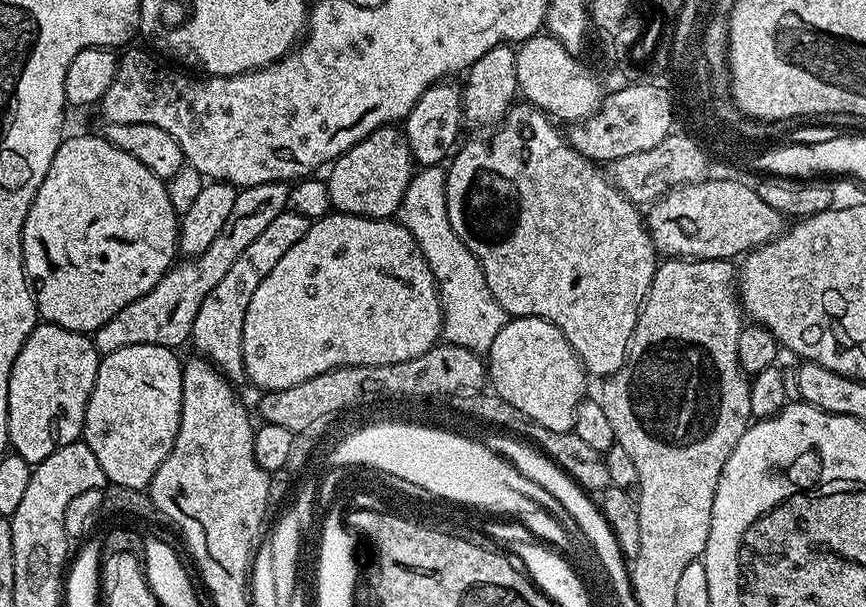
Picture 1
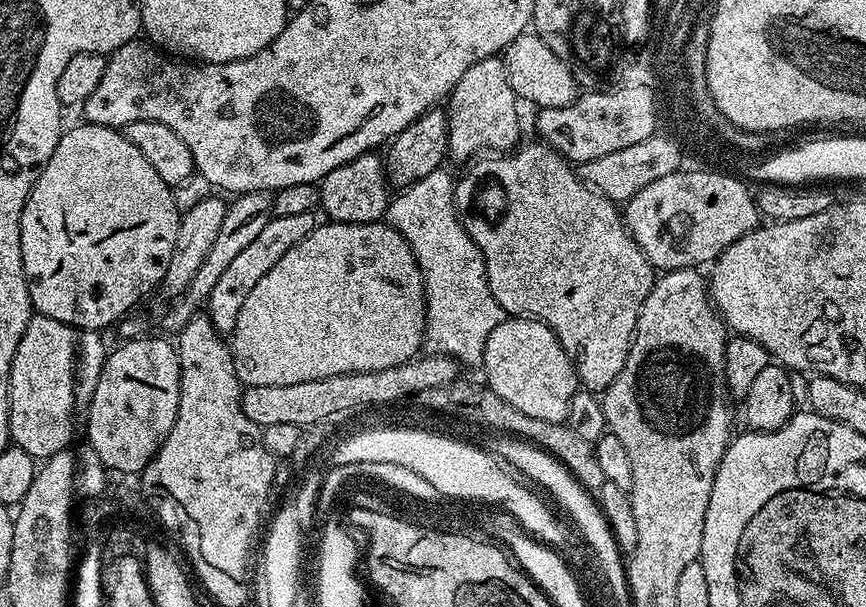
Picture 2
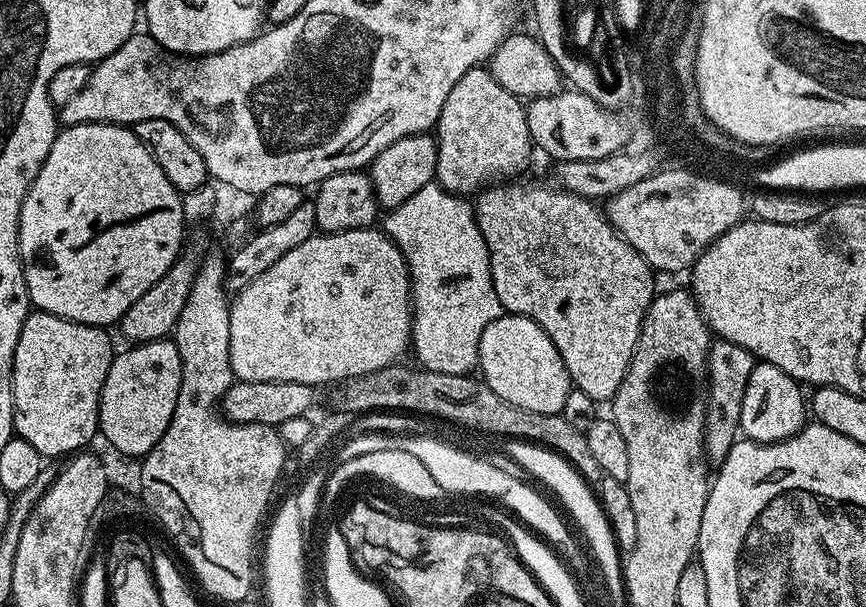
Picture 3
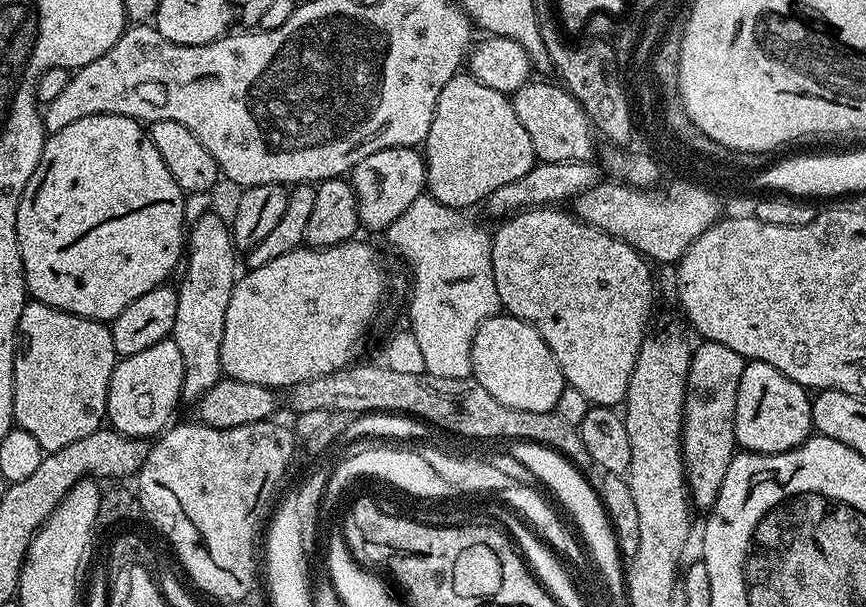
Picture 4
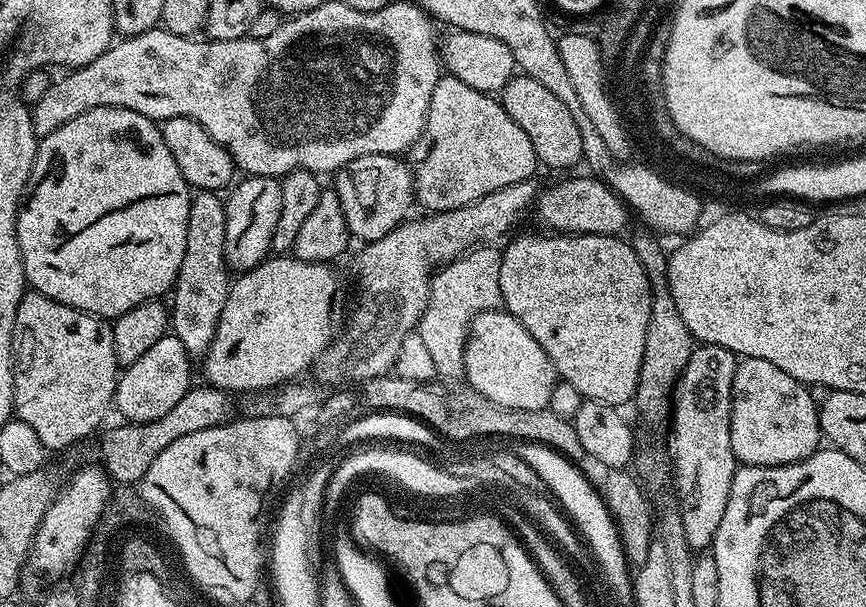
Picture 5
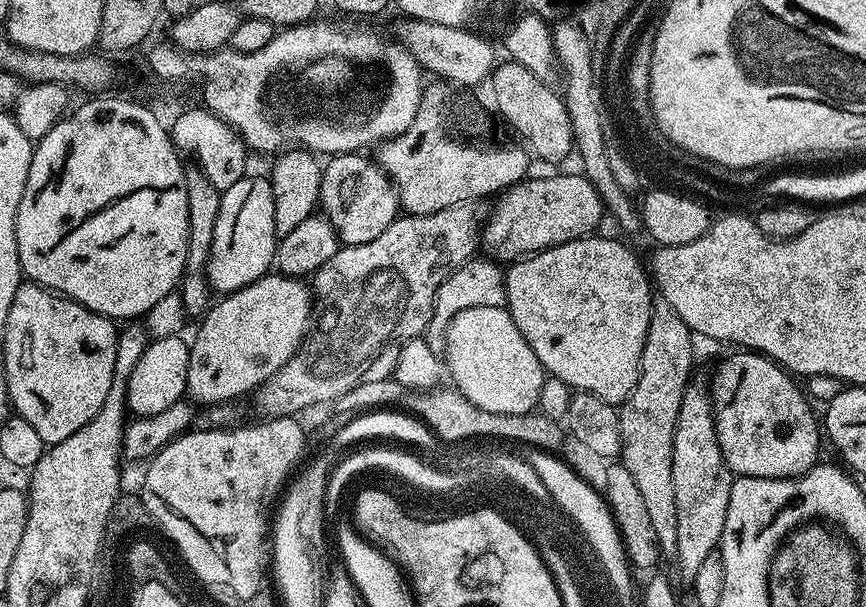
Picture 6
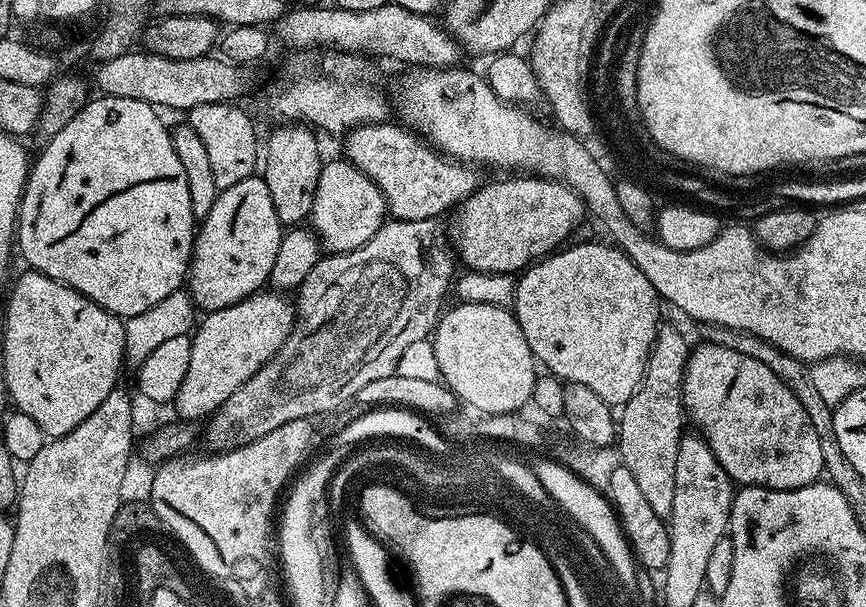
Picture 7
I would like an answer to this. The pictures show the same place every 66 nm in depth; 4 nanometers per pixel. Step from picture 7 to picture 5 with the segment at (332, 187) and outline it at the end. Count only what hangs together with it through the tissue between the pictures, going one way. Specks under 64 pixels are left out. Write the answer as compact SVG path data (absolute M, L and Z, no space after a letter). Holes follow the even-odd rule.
M366 154L362 158L354 158L354 162L350 162L335 173L334 180L336 180L334 190L340 199L342 212L346 214L346 226L349 233L355 239L357 236L360 242L371 242L390 234L390 230L394 230L409 219L411 212L408 211L411 210L412 204L414 208L414 172L410 164L399 155Z

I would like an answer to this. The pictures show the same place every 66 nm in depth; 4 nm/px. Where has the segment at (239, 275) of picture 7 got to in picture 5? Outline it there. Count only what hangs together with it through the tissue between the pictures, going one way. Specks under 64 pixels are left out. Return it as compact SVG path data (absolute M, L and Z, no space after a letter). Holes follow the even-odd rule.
M245 175L243 179L227 193L229 196L226 196L224 206L226 210L224 256L228 260L229 269L240 274L247 272L250 268L257 268L259 264L269 259L278 218L282 214L282 186L277 177Z

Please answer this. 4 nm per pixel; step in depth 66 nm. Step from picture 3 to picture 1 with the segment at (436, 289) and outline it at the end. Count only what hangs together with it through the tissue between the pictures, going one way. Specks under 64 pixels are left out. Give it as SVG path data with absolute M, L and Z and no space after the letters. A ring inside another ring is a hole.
M440 166L413 171L410 186L406 186L406 194L400 203L398 223L414 234L436 279L444 315L443 339L472 352L486 354L494 338L498 338L498 330L502 330L510 317L502 310L498 298L490 294L478 258L470 254L462 238L454 234L454 226L450 226L450 214L446 210L447 177L447 171Z

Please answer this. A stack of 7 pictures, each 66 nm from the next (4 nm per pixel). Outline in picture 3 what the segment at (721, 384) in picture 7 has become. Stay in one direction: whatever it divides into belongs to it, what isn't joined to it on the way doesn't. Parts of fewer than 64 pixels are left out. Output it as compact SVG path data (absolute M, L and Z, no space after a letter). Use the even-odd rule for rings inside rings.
M757 362L754 366L754 370L750 374L750 380L746 382L746 394L742 394L742 414L740 415L740 432L743 433L747 439L754 441L756 444L779 444L782 440L788 440L794 433L800 431L806 423L806 392L805 389L794 379L790 374L786 374L782 370L778 370L778 366L773 364L765 364L763 362Z

